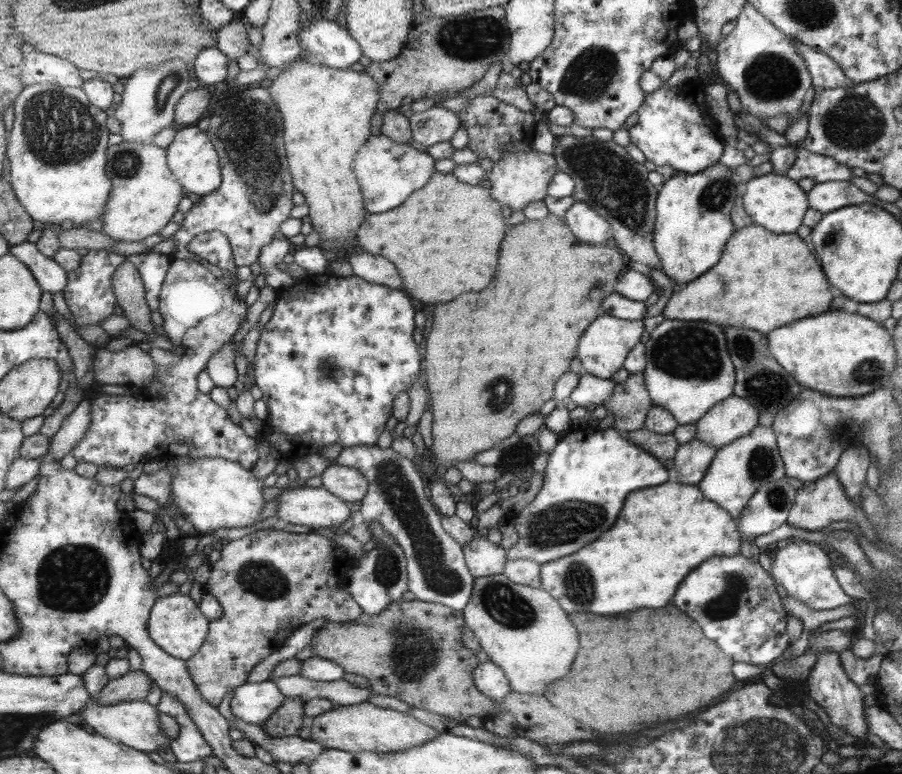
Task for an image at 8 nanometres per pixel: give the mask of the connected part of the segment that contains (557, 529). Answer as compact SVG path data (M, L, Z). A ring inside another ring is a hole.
M613 426L605 430L571 427L558 440L548 457L545 470L542 488L536 497L519 512L510 514L512 524L518 530L519 539L508 550L508 560L528 558L542 565L574 554L582 546L598 540L604 532L608 532L614 526L614 518L620 514L622 504L630 492L660 486L668 480L668 470L650 452L630 442L625 431L616 430Z

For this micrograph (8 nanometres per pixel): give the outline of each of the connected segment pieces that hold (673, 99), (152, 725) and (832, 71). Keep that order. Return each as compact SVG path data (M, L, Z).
M699 76L685 85L662 85L646 96L644 105L637 111L638 123L628 132L631 144L642 150L656 167L671 166L677 172L696 174L719 163L725 144L709 114L705 87Z
M91 696L89 704L86 704L79 713L82 724L87 724L93 728L96 734L104 735L106 738L113 739L114 742L134 747L134 750L148 753L156 752L158 747L164 743L170 746L168 737L160 729L157 706L146 700L139 699L132 702L104 705L96 697Z
M793 40L794 46L797 47L798 53L804 57L806 61L806 69L810 71L813 77L813 88L820 90L820 88L838 88L838 86L846 87L846 73L842 67L832 60L830 56L823 52L817 51L816 48L808 46L800 42L800 40Z

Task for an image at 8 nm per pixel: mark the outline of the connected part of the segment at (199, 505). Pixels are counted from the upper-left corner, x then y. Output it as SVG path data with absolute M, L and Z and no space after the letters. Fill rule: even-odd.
M176 457L176 463L172 465L172 502L184 512L187 521L200 531L206 534L218 528L244 528L254 524L262 517L262 484L253 474L251 469L243 467L241 463L232 462L225 458L210 457Z

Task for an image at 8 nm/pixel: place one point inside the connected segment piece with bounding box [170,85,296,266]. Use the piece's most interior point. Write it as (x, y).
(255, 197)

